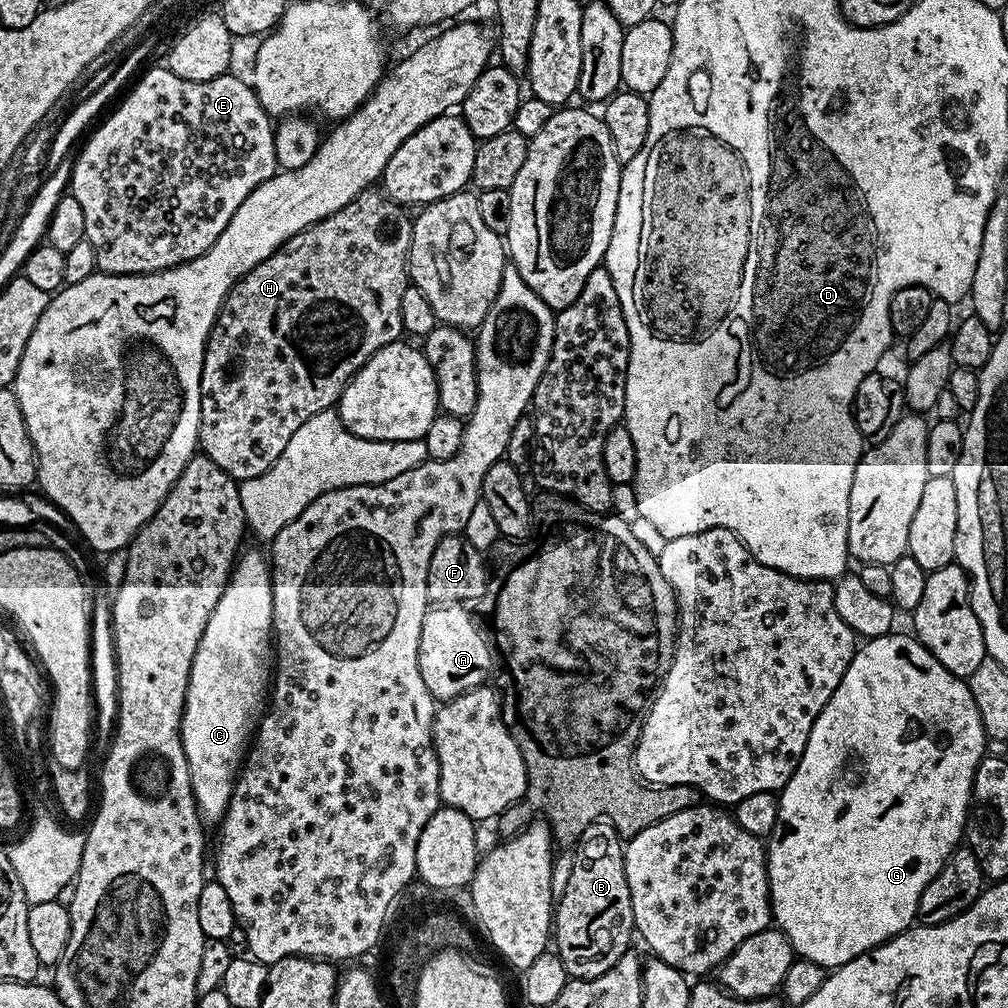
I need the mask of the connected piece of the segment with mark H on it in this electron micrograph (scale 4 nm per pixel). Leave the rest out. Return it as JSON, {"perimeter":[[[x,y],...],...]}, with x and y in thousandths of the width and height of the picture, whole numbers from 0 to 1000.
{"perimeter":[[[366,188],[358,192],[351,200],[339,204],[331,212],[319,216],[313,222],[309,222],[304,228],[292,232],[275,248],[268,252],[252,268],[248,268],[234,281],[222,296],[218,311],[214,313],[214,322],[208,327],[206,338],[202,344],[200,359],[200,375],[198,376],[198,435],[196,444],[201,451],[208,454],[228,470],[230,475],[241,478],[248,474],[256,474],[256,470],[264,470],[272,458],[284,446],[284,438],[292,435],[292,427],[304,419],[304,415],[312,415],[319,407],[330,404],[336,398],[339,387],[349,378],[350,371],[375,347],[385,341],[394,340],[401,329],[399,319],[399,292],[407,285],[405,277],[405,249],[409,235],[408,213],[404,214],[402,207],[391,199],[384,197],[377,188]]]}

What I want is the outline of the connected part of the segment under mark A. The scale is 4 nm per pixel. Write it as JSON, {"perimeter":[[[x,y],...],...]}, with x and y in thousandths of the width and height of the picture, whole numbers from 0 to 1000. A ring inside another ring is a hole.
{"perimeter":[[[459,598],[438,599],[426,602],[419,617],[419,633],[415,637],[415,665],[419,669],[419,677],[423,677],[423,685],[427,685],[429,693],[434,696],[443,696],[462,688],[466,685],[477,682],[480,675],[490,663],[490,647],[485,636],[472,624],[468,611]]]}

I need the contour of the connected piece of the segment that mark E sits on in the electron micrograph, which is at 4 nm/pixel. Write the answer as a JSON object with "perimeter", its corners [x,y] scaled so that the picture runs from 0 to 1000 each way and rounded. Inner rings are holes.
{"perimeter":[[[166,65],[159,67],[151,67],[135,84],[131,87],[131,92],[120,101],[115,107],[115,112],[88,137],[83,143],[83,148],[79,151],[79,156],[75,159],[75,164],[71,167],[71,187],[69,183],[69,193],[77,196],[77,204],[81,204],[81,216],[85,216],[85,224],[83,225],[83,237],[89,240],[89,244],[93,244],[93,252],[95,253],[95,265],[98,269],[105,272],[117,272],[118,274],[132,274],[133,272],[145,272],[146,270],[160,270],[166,266],[172,266],[178,262],[184,262],[186,258],[196,256],[204,248],[208,248],[208,244],[212,244],[212,240],[216,236],[216,232],[220,232],[220,228],[224,228],[224,224],[228,220],[228,216],[232,216],[232,208],[236,208],[236,204],[240,204],[240,200],[244,200],[244,196],[256,185],[260,185],[260,181],[264,181],[269,175],[273,175],[276,170],[274,162],[274,150],[272,149],[272,130],[271,116],[266,114],[266,110],[260,105],[260,101],[254,96],[254,89],[250,86],[245,78],[237,79],[231,73],[223,73],[212,77],[211,79],[201,79],[200,81],[192,81],[185,77],[177,77],[177,73],[173,73]]]}

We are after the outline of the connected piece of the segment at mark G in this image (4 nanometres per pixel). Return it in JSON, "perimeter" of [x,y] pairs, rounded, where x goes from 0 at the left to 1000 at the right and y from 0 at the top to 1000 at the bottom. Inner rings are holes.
{"perimeter":[[[908,630],[867,631],[858,634],[850,642],[847,653],[831,677],[831,685],[823,688],[823,696],[812,708],[800,736],[800,744],[780,780],[772,787],[774,813],[770,822],[760,833],[762,847],[762,886],[766,892],[766,911],[769,920],[780,927],[791,949],[812,954],[819,962],[834,960],[849,948],[859,946],[863,941],[887,932],[910,912],[909,904],[915,883],[927,875],[935,859],[946,842],[953,840],[957,832],[956,818],[960,815],[960,799],[964,797],[964,777],[973,754],[978,749],[976,734],[978,727],[970,700],[960,684],[959,674],[947,671],[923,645],[914,641]]]}

